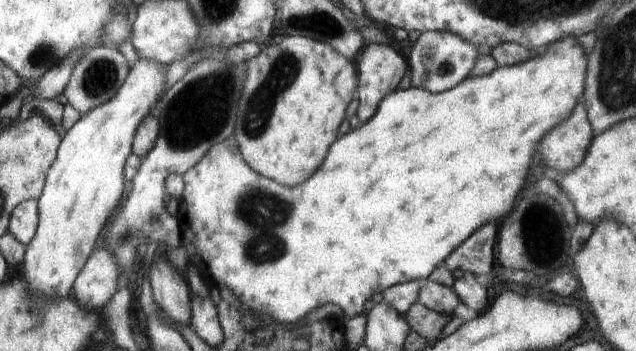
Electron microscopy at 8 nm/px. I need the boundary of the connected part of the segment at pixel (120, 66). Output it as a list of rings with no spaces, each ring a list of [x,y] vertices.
[[[107,44],[97,46],[88,50],[76,63],[63,94],[78,114],[86,114],[115,97],[127,80],[129,72],[127,60],[118,48]]]

